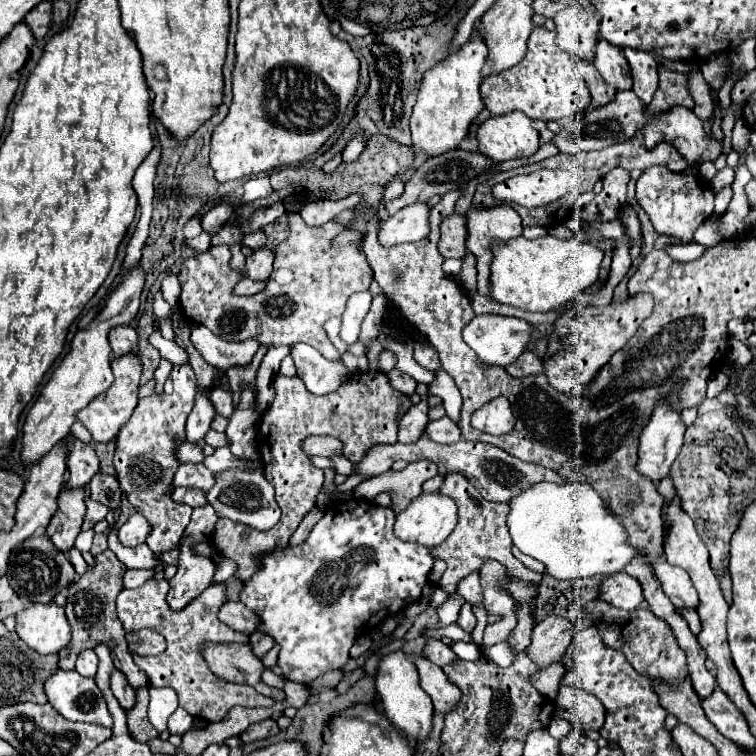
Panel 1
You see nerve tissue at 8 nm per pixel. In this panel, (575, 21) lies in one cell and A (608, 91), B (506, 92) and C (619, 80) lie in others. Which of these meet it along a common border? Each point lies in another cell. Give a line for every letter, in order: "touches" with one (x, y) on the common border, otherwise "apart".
A: touches (583, 59)
B: touches (560, 48)
C: touches (594, 50)

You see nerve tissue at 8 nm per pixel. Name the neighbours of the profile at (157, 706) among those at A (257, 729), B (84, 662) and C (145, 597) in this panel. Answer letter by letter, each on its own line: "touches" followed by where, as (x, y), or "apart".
A: apart
B: apart
C: touches (171, 690)

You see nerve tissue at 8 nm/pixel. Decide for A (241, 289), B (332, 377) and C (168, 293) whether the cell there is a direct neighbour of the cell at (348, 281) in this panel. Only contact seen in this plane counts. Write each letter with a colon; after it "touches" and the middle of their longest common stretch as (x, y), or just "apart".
A: touches (248, 295)
B: touches (310, 345)
C: touches (181, 289)

